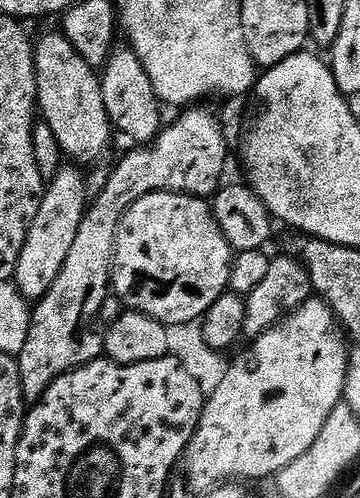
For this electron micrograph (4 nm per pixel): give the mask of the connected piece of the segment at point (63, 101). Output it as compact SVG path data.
M57 33L37 39L34 48L40 114L51 126L61 153L67 159L78 164L94 162L105 156L110 146L110 127L112 130L112 121L106 114L102 84L95 67L89 66L79 56L77 48L67 40L65 33Z

